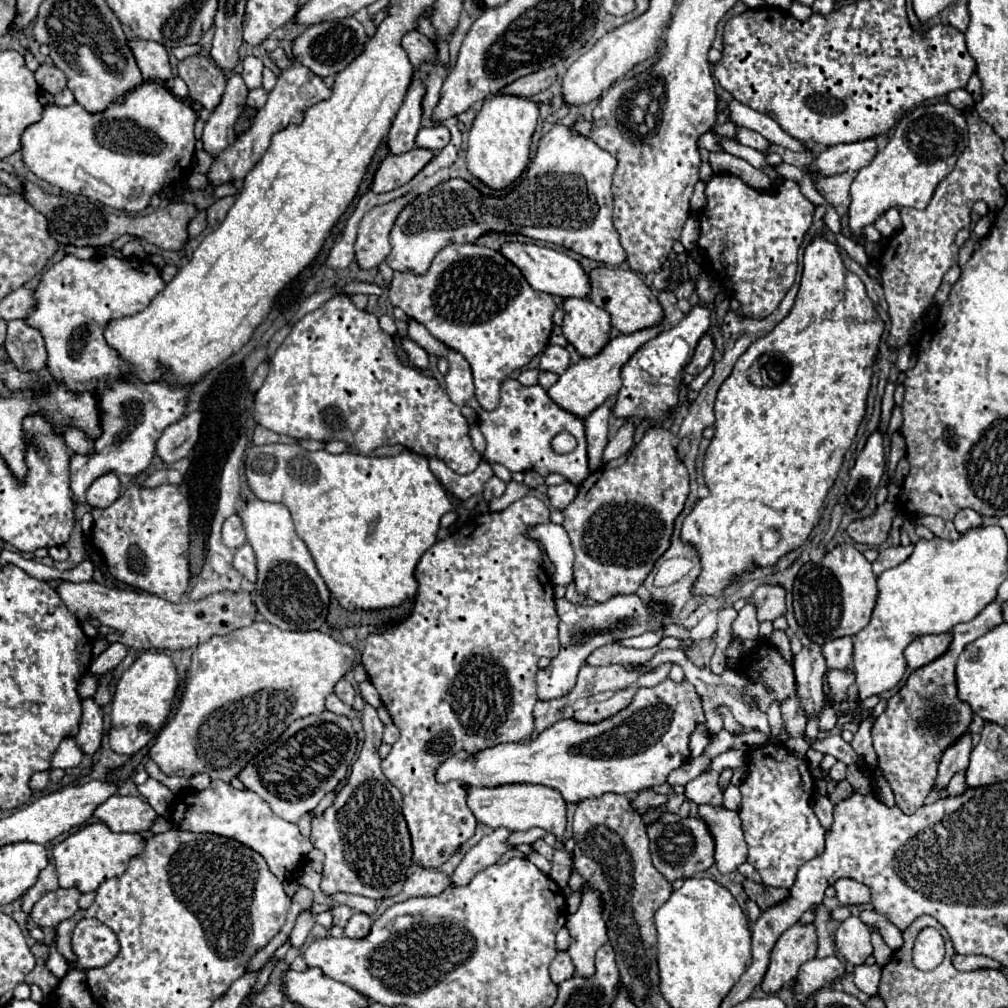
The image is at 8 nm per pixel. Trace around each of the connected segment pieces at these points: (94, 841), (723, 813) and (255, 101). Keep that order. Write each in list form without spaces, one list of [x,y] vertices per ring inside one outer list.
[[[92,823],[58,843],[52,851],[52,863],[56,867],[60,887],[74,887],[80,893],[90,893],[96,891],[106,879],[122,875],[130,857],[138,855],[142,847],[144,839],[138,833],[114,833],[104,823]]]
[[[700,805],[698,815],[706,821],[710,833],[716,841],[716,867],[720,873],[732,873],[748,857],[748,845],[742,835],[740,817],[724,807],[712,809],[710,805]]]
[[[258,87],[258,89],[252,89],[252,91],[248,93],[248,105],[250,105],[250,107],[256,107],[256,109],[260,109],[264,103],[266,103],[266,91],[264,91],[262,87]]]

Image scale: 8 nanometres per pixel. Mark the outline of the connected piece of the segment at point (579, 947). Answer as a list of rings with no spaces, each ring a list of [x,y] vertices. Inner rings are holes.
[[[584,885],[582,903],[578,911],[568,917],[566,927],[572,937],[568,955],[576,967],[576,975],[592,977],[596,973],[594,955],[604,943],[608,943],[606,925],[600,917],[600,893]]]

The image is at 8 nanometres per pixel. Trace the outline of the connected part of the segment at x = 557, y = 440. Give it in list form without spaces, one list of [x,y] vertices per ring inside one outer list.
[[[560,433],[560,435],[554,437],[552,447],[554,447],[554,451],[558,451],[558,453],[568,453],[568,451],[572,451],[572,449],[576,447],[576,439],[574,439],[570,433]]]

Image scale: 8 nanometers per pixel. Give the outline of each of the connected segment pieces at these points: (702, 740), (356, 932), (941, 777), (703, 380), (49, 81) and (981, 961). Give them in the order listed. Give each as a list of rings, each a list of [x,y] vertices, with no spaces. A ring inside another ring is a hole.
[[[696,729],[696,733],[692,733],[692,741],[690,741],[692,757],[698,757],[708,743],[710,743],[710,737],[708,737],[706,729]]]
[[[354,913],[352,919],[348,921],[348,925],[344,927],[344,933],[350,939],[364,939],[364,937],[368,937],[370,927],[372,927],[372,917],[368,917],[364,913]]]
[[[964,733],[956,743],[952,743],[944,751],[944,755],[940,759],[940,769],[938,769],[938,777],[936,777],[936,785],[934,787],[936,789],[946,787],[954,773],[966,769],[968,761],[970,761],[970,753],[972,753],[972,735]]]
[[[712,361],[712,363],[710,363],[710,365],[708,365],[708,367],[698,375],[698,377],[694,377],[694,379],[692,379],[692,383],[690,383],[688,387],[690,387],[690,389],[694,389],[694,391],[700,391],[700,389],[710,381],[712,373],[714,373],[714,361]]]
[[[40,65],[40,69],[38,69],[34,75],[36,75],[36,83],[38,83],[44,91],[48,91],[48,93],[52,93],[52,95],[60,93],[60,89],[66,87],[66,77],[60,75],[60,69],[56,69],[56,67]]]
[[[954,955],[952,959],[958,971],[974,971],[974,969],[1000,969],[1002,965],[984,955]]]

